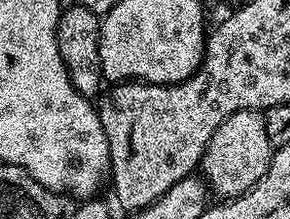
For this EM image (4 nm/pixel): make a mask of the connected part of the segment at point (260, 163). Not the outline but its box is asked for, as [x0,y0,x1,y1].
[201,111,272,201]

